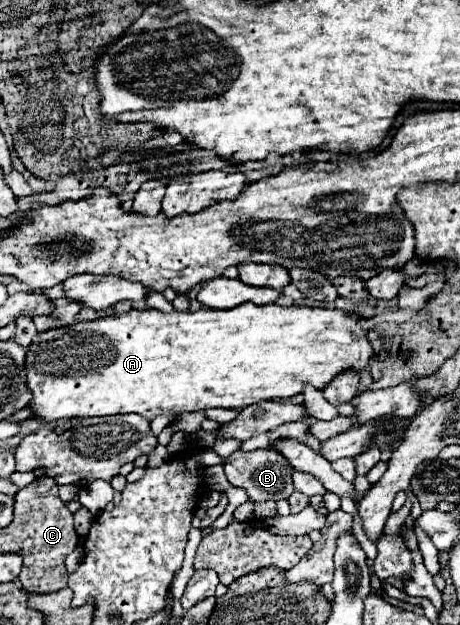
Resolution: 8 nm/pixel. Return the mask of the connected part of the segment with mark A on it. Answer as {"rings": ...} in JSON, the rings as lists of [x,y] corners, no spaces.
{"rings":[[[243,303],[241,307],[233,307],[229,311],[213,311],[207,307],[201,307],[197,311],[171,311],[163,313],[157,309],[131,309],[129,313],[109,315],[95,321],[81,321],[69,327],[59,327],[53,331],[41,333],[41,343],[33,343],[27,349],[25,355],[25,375],[27,375],[27,387],[33,395],[29,403],[29,411],[35,419],[51,423],[57,419],[73,419],[73,417],[103,417],[103,415],[119,415],[119,413],[137,413],[145,419],[153,419],[157,415],[175,415],[183,411],[205,411],[211,407],[231,407],[231,409],[243,409],[251,403],[259,403],[263,399],[281,399],[281,397],[293,397],[303,391],[303,385],[313,385],[317,389],[323,389],[329,379],[333,379],[337,373],[345,369],[367,369],[369,357],[375,353],[367,331],[361,329],[357,323],[359,315],[345,313],[339,309],[323,309],[323,307],[307,307],[307,305],[291,305],[291,307],[279,307],[279,305],[253,305]]]}

